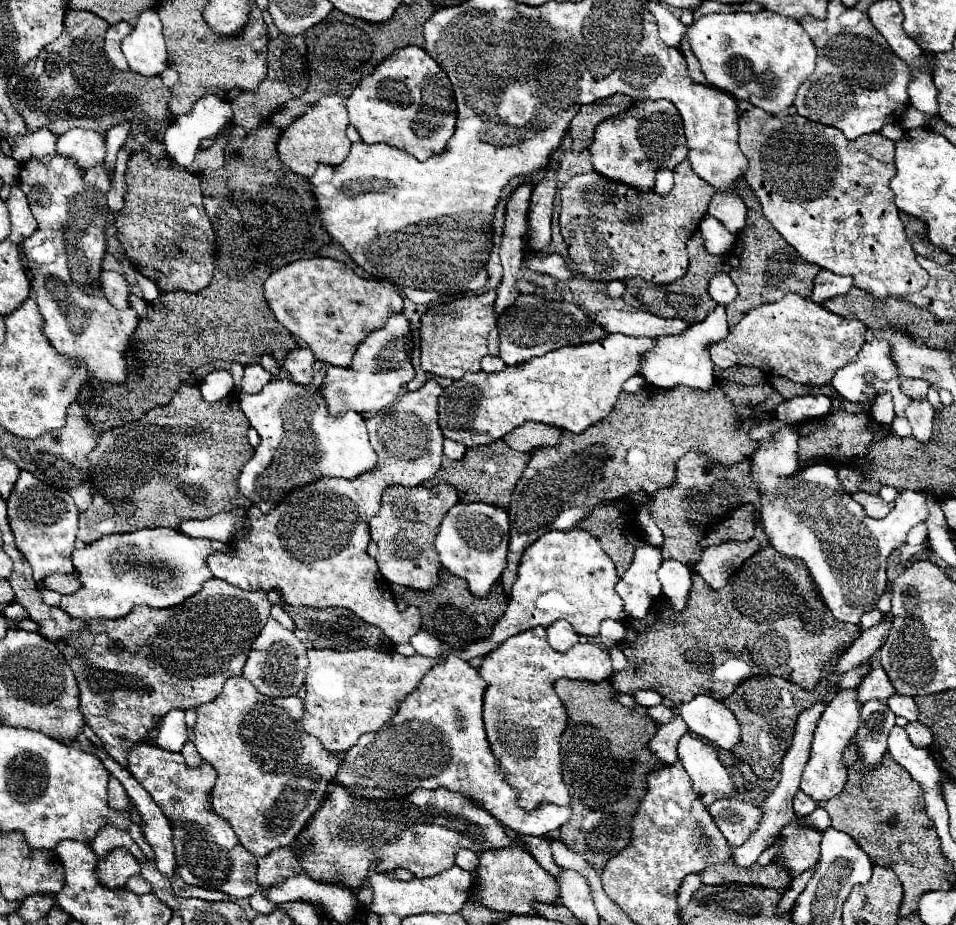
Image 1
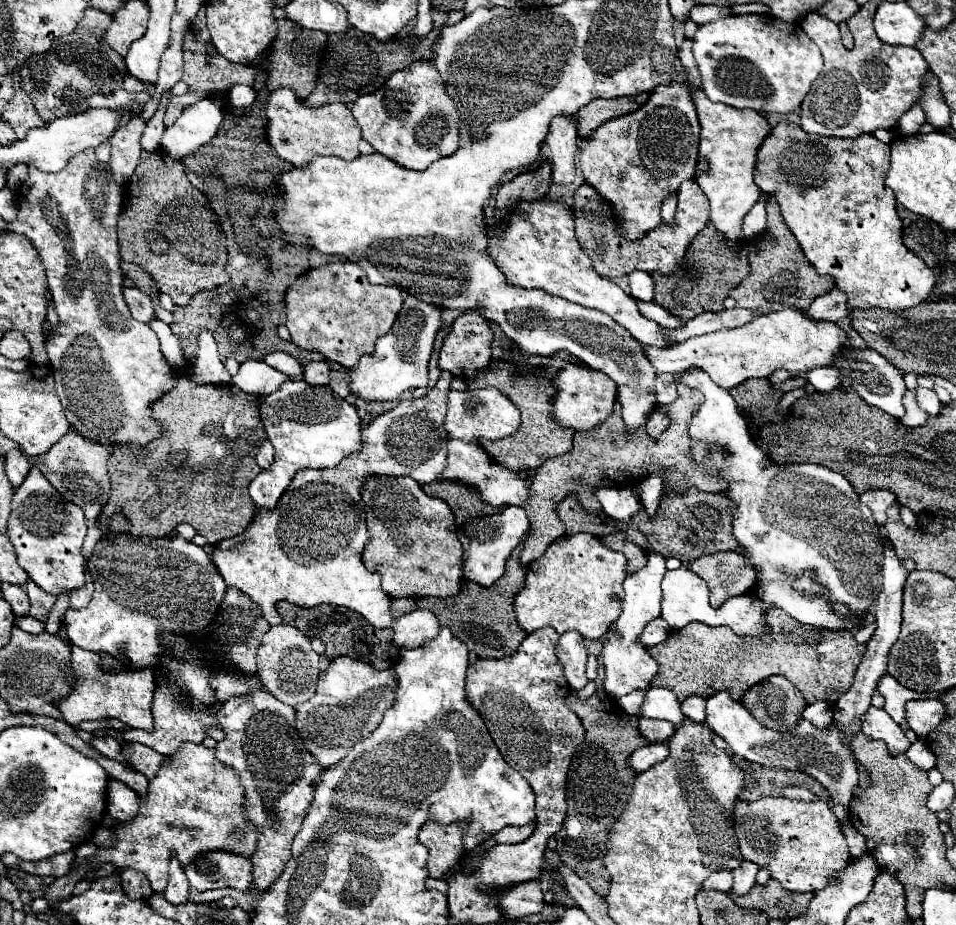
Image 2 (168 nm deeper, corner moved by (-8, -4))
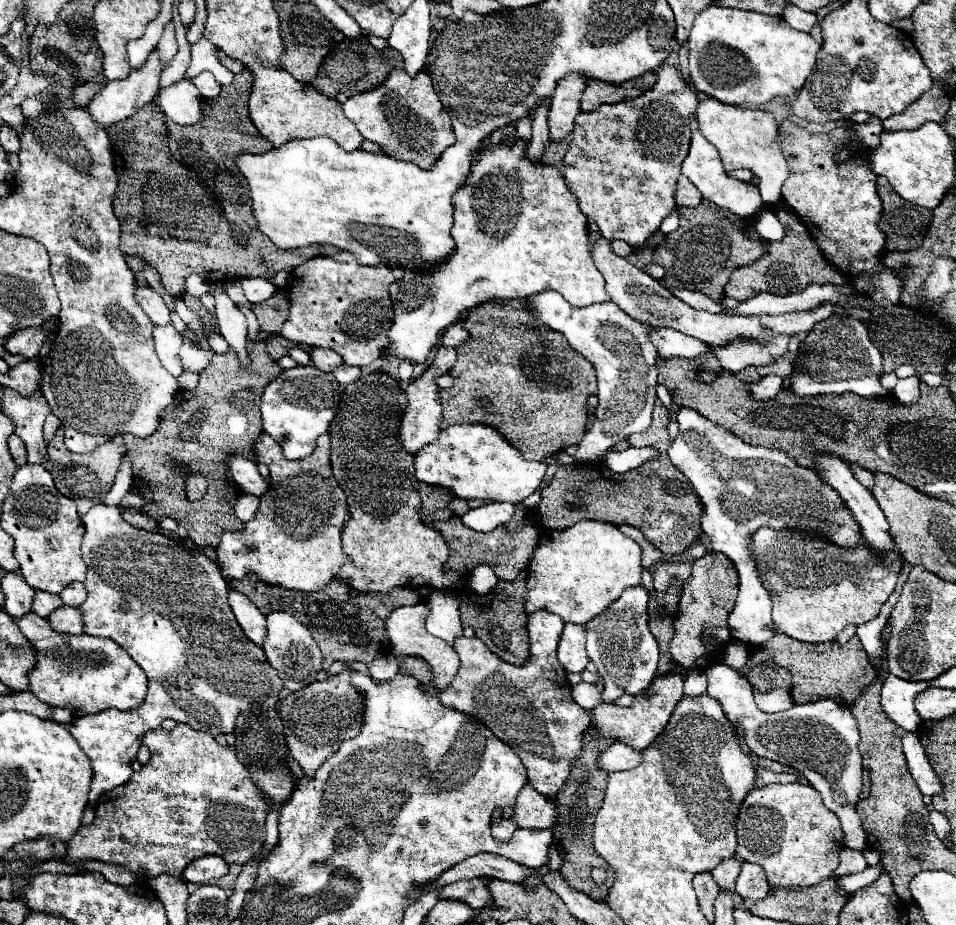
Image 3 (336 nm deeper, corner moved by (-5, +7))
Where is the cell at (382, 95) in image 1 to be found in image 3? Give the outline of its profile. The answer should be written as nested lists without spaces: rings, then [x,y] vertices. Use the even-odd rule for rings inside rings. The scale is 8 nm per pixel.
[[[396,68],[390,72],[384,84],[372,88],[370,92],[350,96],[342,108],[346,118],[358,126],[360,134],[378,144],[384,154],[396,160],[414,162],[424,170],[428,170],[444,148],[452,146],[456,140],[450,116],[432,86],[432,78],[424,70],[416,76],[410,76],[408,72]]]

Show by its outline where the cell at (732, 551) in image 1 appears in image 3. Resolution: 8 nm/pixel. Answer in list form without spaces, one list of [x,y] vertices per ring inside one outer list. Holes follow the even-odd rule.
[[[708,552],[702,558],[692,560],[690,582],[684,586],[680,612],[674,618],[676,634],[670,642],[670,654],[678,664],[682,664],[684,668],[692,668],[698,658],[708,656],[708,648],[704,648],[704,644],[700,642],[704,630],[710,630],[710,634],[714,634],[718,642],[730,640],[726,618],[736,602],[736,592],[738,592],[738,570],[734,568],[734,562],[726,554]]]

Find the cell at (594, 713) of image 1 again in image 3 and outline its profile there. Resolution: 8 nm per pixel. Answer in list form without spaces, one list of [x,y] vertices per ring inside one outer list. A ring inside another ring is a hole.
[[[588,728],[584,732],[584,740],[582,740],[582,750],[576,756],[576,762],[570,768],[570,776],[566,780],[566,784],[560,788],[558,796],[556,796],[556,808],[558,808],[558,820],[552,828],[554,832],[554,846],[558,848],[560,856],[562,856],[562,868],[560,874],[564,876],[566,884],[576,890],[582,892],[586,896],[590,896],[592,900],[604,902],[610,882],[604,882],[602,886],[598,886],[590,872],[594,866],[608,866],[604,862],[604,858],[598,856],[598,852],[592,846],[592,826],[594,826],[594,816],[598,814],[598,808],[602,806],[604,800],[604,792],[606,792],[606,780],[608,780],[608,772],[602,772],[602,768],[598,768],[598,756],[616,740],[604,738],[598,728]]]

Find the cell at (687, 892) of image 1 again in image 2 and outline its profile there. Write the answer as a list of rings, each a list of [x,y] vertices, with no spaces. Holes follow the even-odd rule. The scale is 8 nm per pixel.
[[[717,871],[709,879],[705,879],[703,889],[715,889],[715,891],[729,893],[731,885],[733,885],[733,873],[731,871]]]

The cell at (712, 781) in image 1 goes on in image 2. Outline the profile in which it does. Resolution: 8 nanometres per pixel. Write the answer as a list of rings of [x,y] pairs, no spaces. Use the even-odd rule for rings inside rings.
[[[649,687],[645,701],[641,705],[641,715],[653,719],[667,719],[675,727],[681,727],[685,719],[677,697],[669,689],[659,689],[659,687]]]

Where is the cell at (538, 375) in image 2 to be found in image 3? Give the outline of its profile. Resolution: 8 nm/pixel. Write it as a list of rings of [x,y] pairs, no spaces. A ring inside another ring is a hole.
[[[506,300],[506,304],[482,304],[482,308],[472,308],[468,318],[464,320],[466,322],[466,330],[470,330],[470,340],[456,348],[458,350],[458,362],[454,366],[454,370],[450,370],[450,376],[454,378],[454,386],[452,388],[446,388],[442,390],[442,408],[444,408],[444,414],[442,414],[442,428],[446,426],[452,426],[452,424],[486,424],[494,430],[498,430],[516,450],[522,452],[522,456],[526,460],[538,460],[542,462],[546,456],[562,450],[562,448],[568,448],[568,446],[574,446],[578,444],[578,440],[582,440],[584,432],[586,432],[586,422],[588,422],[588,408],[586,408],[586,402],[590,398],[590,394],[596,392],[596,374],[594,374],[594,366],[580,354],[576,352],[574,348],[570,348],[566,336],[562,336],[560,332],[554,332],[550,330],[546,324],[534,320],[526,310],[524,310],[524,304],[520,304],[520,300]],[[480,400],[488,400],[490,402],[490,408],[484,408]],[[486,410],[498,410],[498,412],[486,412]]]

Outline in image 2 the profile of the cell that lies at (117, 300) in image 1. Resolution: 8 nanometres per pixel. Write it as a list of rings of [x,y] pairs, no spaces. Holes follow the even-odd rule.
[[[125,287],[123,295],[125,295],[125,301],[127,301],[127,305],[129,305],[131,315],[133,315],[137,321],[141,321],[141,323],[151,323],[153,319],[157,319],[149,295],[145,295],[143,291],[139,291],[139,289],[135,289],[135,287]]]

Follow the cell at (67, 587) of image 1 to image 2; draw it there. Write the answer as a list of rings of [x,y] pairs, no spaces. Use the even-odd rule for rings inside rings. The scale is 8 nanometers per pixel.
[[[87,583],[83,589],[77,589],[69,595],[69,607],[71,609],[83,609],[89,605],[91,601],[91,593],[93,593],[93,585]]]

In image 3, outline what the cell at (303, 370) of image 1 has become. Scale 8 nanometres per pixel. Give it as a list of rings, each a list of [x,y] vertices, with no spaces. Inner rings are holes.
[[[314,348],[310,352],[310,358],[312,358],[312,364],[320,368],[322,372],[332,372],[338,364],[342,364],[342,358],[334,350],[328,350],[328,348]]]

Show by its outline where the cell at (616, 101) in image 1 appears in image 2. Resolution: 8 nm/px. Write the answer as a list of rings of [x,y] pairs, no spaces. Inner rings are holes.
[[[639,93],[633,97],[617,97],[617,99],[593,99],[585,107],[577,111],[577,129],[579,137],[589,137],[601,123],[621,117],[627,113],[637,111],[645,101],[649,99],[649,93]]]

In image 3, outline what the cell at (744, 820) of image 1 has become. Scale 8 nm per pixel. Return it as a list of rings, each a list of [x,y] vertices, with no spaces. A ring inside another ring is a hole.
[[[770,784],[748,792],[740,806],[736,854],[764,868],[770,886],[814,886],[834,874],[842,850],[834,830],[842,830],[810,784]]]

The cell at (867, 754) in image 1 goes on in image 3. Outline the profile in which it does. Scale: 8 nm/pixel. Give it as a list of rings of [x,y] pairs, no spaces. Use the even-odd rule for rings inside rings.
[[[910,563],[904,566],[894,592],[892,596],[888,598],[888,602],[882,606],[880,614],[878,614],[874,620],[870,620],[870,622],[858,626],[856,636],[860,638],[860,642],[862,642],[862,646],[864,646],[866,654],[868,654],[868,660],[870,660],[872,668],[876,668],[876,672],[880,672],[880,668],[882,668],[882,652],[884,652],[884,646],[882,646],[882,628],[886,626],[886,620],[888,620],[888,616],[890,616],[890,612],[892,612],[896,600],[898,600],[900,596],[902,586],[906,583],[911,569],[912,564]]]

